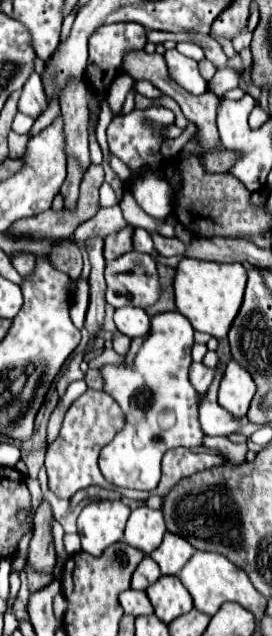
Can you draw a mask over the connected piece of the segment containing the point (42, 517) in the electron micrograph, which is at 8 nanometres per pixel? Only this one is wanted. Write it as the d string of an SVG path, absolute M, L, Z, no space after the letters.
M42 501L40 507L34 513L34 531L30 541L30 565L36 571L52 573L56 565L56 553L54 553L54 539L52 539L52 509L48 501Z

